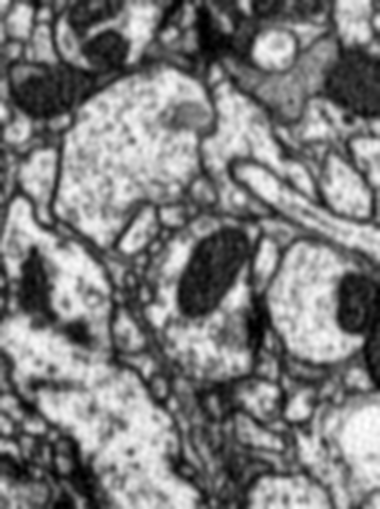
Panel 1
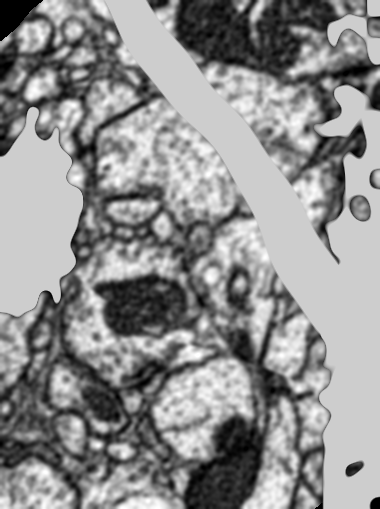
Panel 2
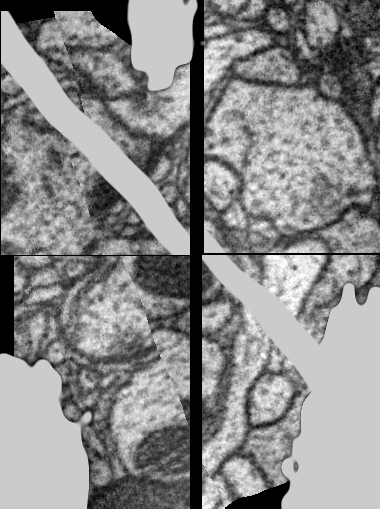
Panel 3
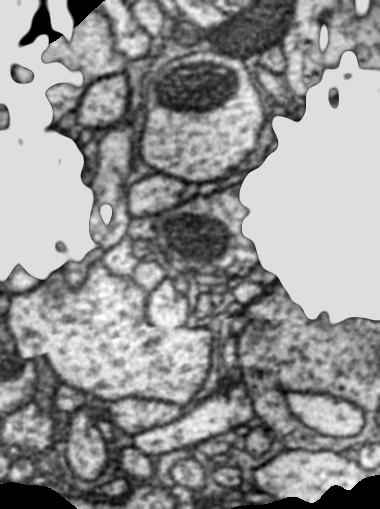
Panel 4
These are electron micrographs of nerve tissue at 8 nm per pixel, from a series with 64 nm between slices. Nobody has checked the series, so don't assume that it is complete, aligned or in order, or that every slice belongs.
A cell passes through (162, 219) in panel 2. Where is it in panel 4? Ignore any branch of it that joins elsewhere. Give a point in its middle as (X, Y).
(149, 273)

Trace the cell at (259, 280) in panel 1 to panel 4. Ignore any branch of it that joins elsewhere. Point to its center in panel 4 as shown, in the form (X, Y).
(151, 195)

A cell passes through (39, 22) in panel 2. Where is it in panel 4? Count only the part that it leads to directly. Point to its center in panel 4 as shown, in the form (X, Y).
(189, 472)

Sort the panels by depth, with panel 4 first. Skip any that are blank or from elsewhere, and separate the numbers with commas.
4, 3, 1, 2

